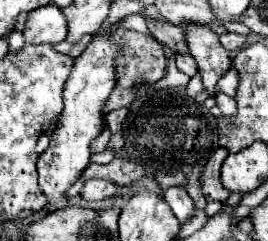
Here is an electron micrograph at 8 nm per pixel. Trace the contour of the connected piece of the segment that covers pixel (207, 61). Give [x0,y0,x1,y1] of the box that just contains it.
[184,25,230,99]

